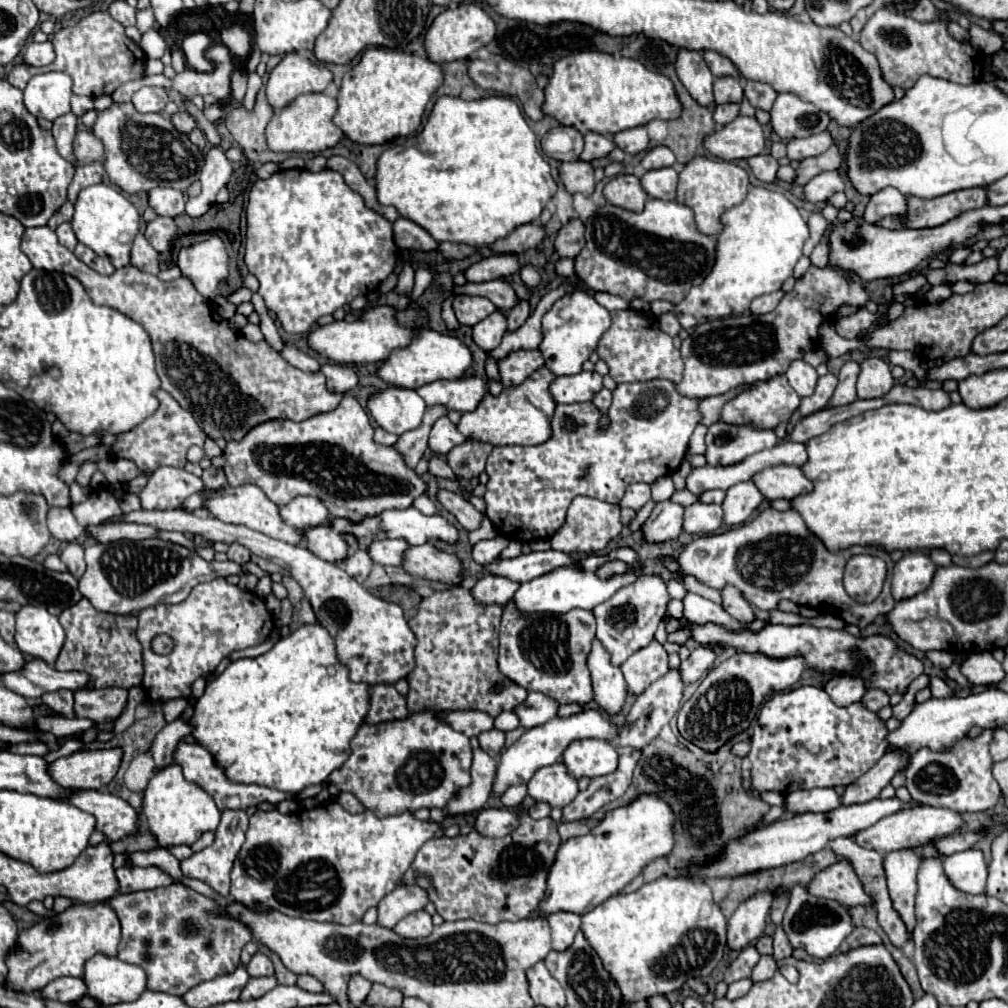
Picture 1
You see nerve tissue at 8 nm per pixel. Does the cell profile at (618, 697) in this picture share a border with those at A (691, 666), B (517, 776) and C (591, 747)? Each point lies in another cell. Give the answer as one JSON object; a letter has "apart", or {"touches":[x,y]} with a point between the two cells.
{"A":"apart","B":{"touches":[605,711]},"C":"apart"}

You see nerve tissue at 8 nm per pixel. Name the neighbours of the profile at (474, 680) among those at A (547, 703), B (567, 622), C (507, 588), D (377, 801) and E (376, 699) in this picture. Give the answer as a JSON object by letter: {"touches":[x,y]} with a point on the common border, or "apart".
{"A":{"touches":[522,703]},"B":{"touches":[497,657]},"C":{"touches":[482,601]},"D":{"touches":[426,709]},"E":{"touches":[406,704]}}

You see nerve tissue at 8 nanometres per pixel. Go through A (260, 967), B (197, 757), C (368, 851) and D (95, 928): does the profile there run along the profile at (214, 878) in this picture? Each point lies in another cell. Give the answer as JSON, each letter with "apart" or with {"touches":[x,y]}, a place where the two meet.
{"A":"apart","B":{"touches":[234,809]},"C":{"touches":[236,857]},"D":"apart"}

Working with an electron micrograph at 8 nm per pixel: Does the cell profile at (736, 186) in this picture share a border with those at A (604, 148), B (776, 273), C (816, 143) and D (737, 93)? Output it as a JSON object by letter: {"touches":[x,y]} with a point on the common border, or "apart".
{"A":"apart","B":{"touches":[729,209]},"C":"apart","D":"apart"}

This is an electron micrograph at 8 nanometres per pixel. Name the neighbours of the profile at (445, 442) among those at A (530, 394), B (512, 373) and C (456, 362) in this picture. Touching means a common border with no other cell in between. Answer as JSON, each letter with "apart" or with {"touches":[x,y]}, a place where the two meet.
{"A":{"touches":[461,432]},"B":"apart","C":"apart"}

